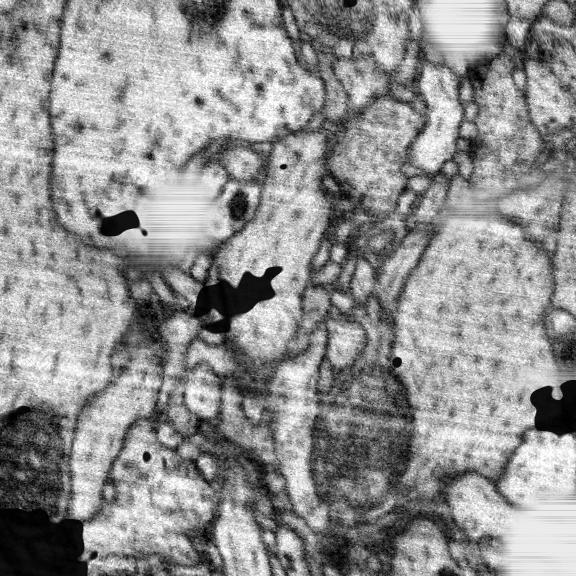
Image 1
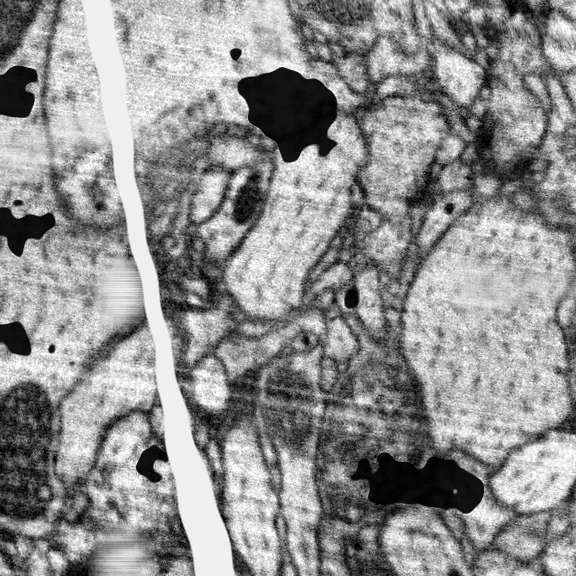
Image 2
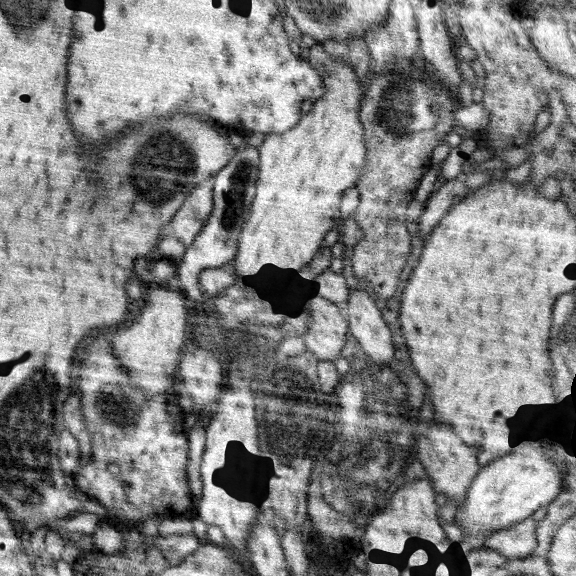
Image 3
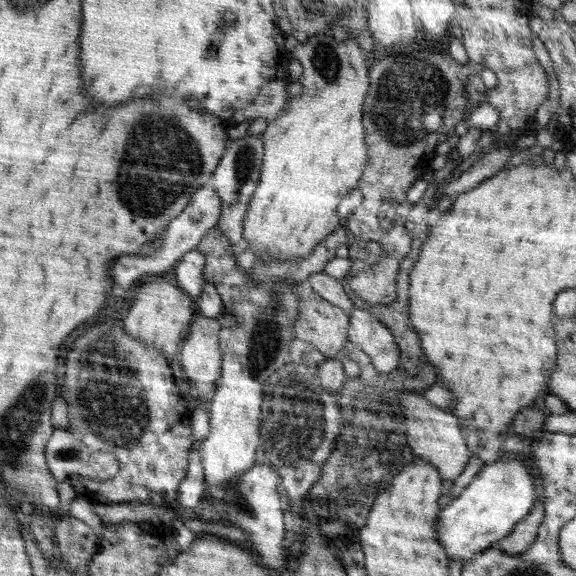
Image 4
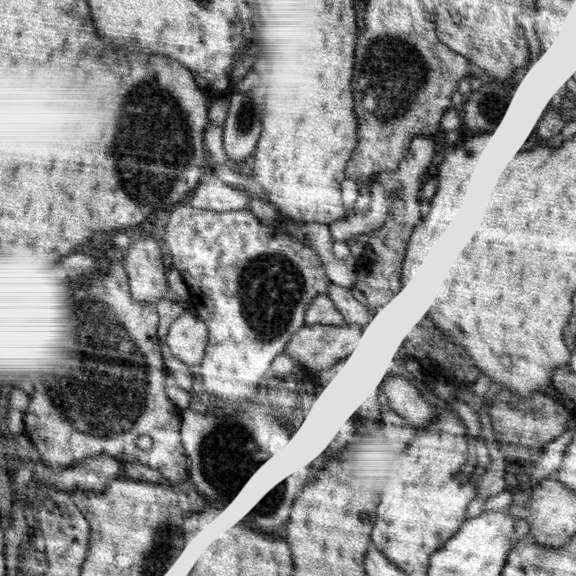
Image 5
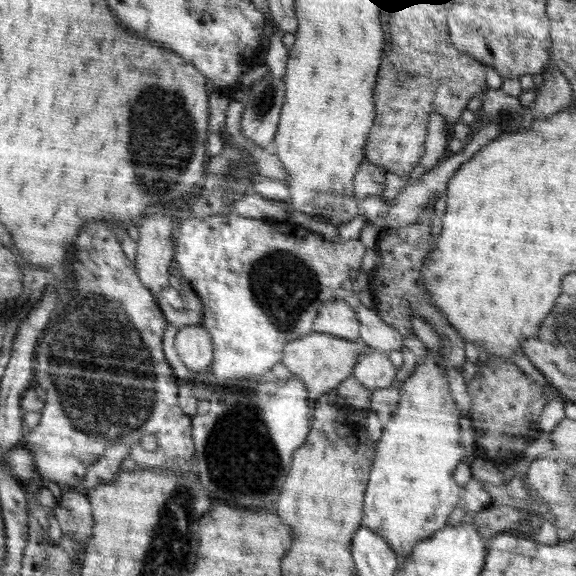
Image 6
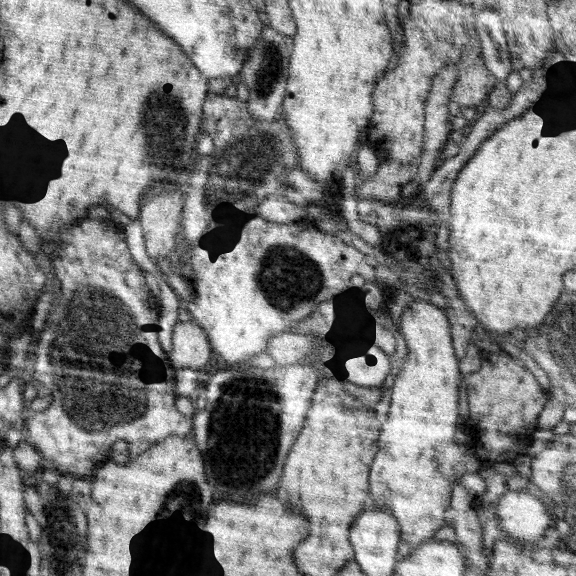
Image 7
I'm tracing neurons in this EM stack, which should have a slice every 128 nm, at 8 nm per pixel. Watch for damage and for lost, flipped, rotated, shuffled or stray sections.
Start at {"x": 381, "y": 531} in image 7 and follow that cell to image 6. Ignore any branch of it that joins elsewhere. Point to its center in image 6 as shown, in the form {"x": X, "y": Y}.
{"x": 376, "y": 563}

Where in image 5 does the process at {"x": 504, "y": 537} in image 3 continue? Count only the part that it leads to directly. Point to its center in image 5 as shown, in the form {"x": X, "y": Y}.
{"x": 555, "y": 514}

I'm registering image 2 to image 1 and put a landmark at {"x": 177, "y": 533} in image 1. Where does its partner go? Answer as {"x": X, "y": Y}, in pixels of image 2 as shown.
{"x": 160, "y": 537}

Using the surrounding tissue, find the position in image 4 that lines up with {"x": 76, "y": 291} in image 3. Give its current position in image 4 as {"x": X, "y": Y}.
{"x": 76, "y": 291}

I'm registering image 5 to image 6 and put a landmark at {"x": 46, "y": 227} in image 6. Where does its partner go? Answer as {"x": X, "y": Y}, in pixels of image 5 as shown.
{"x": 38, "y": 221}

